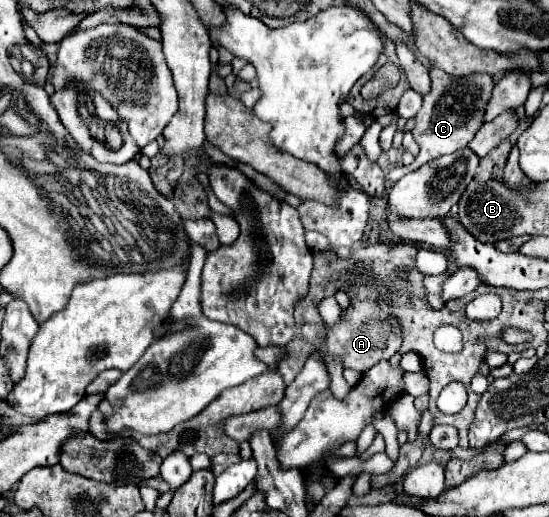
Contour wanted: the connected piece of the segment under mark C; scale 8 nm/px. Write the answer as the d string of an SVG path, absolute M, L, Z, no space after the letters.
M431 69L431 91L423 97L423 107L415 117L415 129L411 131L417 145L419 155L409 167L395 167L387 171L387 181L395 183L401 175L419 169L431 159L455 153L463 149L477 129L483 125L483 111L493 91L493 79L489 75L471 75L471 77L453 77L441 69Z

